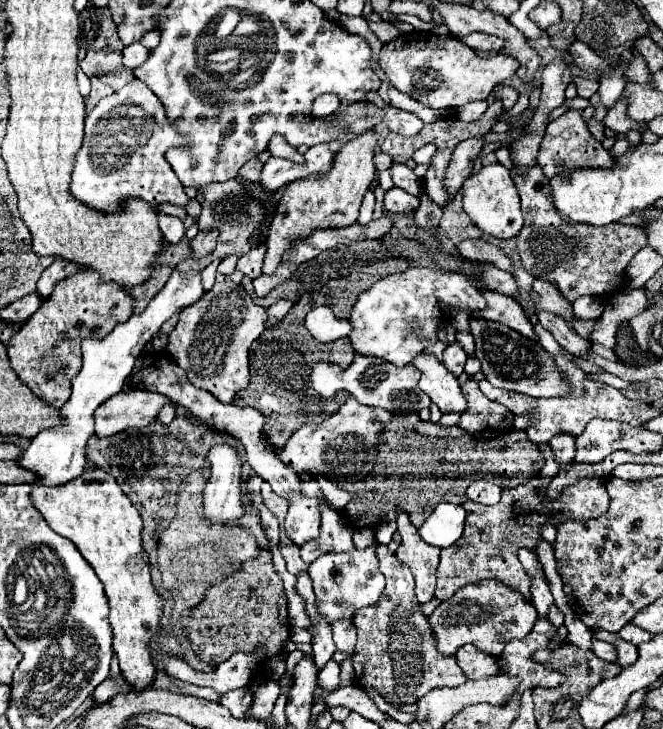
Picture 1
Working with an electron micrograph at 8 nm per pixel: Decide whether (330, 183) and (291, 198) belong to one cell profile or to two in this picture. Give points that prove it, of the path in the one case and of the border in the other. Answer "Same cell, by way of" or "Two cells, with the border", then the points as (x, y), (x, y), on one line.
Same cell, by way of (311, 191)

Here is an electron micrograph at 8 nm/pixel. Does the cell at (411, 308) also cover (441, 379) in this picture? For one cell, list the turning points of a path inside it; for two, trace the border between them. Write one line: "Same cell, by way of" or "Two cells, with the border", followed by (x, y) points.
Two cells, with the border (410, 364), (412, 362), (412, 359), (418, 353), (427, 350)

